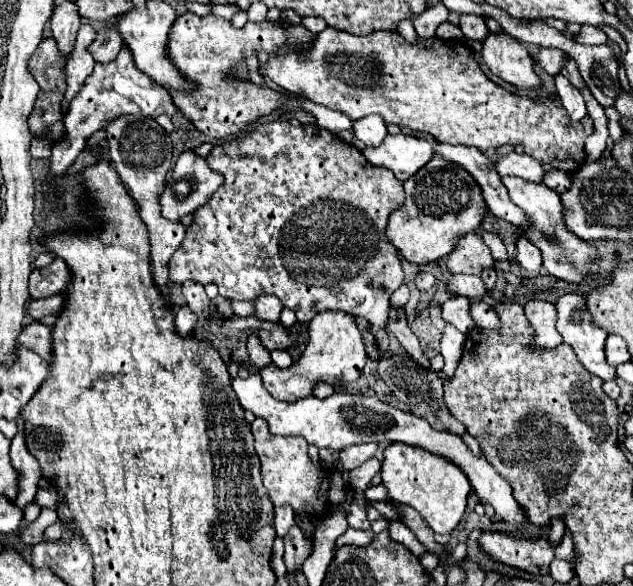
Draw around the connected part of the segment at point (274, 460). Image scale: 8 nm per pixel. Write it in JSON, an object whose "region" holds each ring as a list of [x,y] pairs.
{"region":[[[256,418],[251,423],[251,431],[256,439],[256,453],[262,463],[262,479],[264,487],[270,493],[274,505],[290,505],[296,513],[308,513],[312,517],[322,517],[320,513],[326,511],[326,489],[330,475],[322,471],[322,467],[314,467],[308,457],[308,443],[304,439],[280,439],[270,435],[268,424],[262,418]]]}

